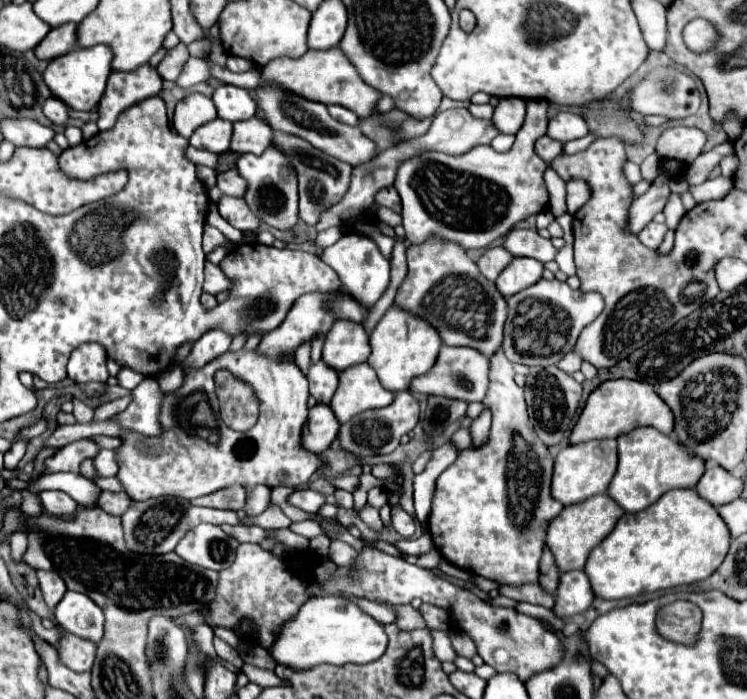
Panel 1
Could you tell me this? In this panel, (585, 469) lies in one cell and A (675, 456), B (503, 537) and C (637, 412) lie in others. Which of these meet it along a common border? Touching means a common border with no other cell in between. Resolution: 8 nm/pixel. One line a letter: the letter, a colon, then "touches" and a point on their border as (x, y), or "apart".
A: touches (616, 465)
B: touches (550, 484)
C: touches (591, 439)

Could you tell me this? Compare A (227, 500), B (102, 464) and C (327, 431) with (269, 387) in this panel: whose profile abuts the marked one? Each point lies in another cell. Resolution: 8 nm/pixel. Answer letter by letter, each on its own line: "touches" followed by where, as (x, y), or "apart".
A: touches (220, 489)
B: touches (118, 462)
C: touches (302, 436)

